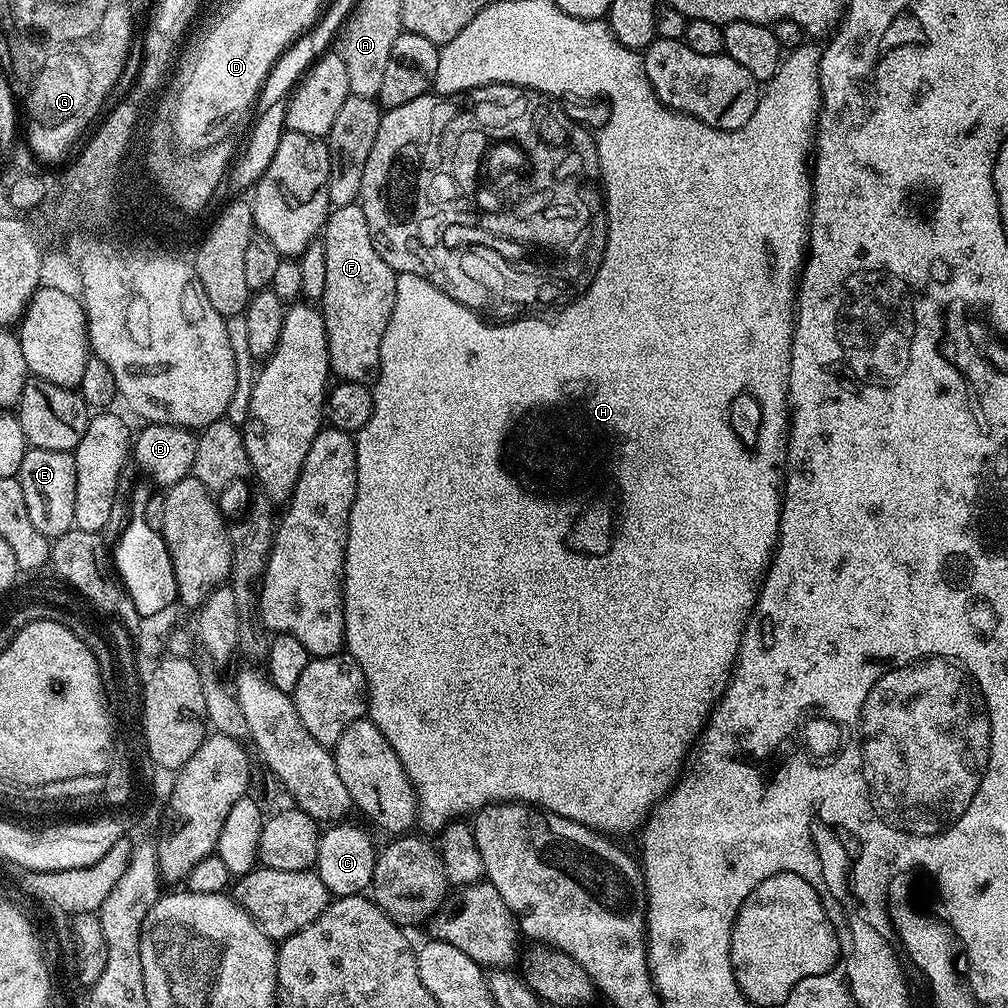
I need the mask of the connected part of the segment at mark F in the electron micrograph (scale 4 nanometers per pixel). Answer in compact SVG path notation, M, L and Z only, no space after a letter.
M359 203L332 208L322 229L326 250L326 290L322 315L328 339L328 367L333 377L371 385L380 375L382 334L394 314L398 273L386 264L372 241Z

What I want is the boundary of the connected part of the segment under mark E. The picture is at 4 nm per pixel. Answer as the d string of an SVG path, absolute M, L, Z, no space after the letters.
M29 447L28 453L22 458L18 479L22 486L22 498L26 498L26 511L30 513L30 522L34 522L34 526L42 530L44 536L55 538L72 531L76 501L76 458L72 452Z

